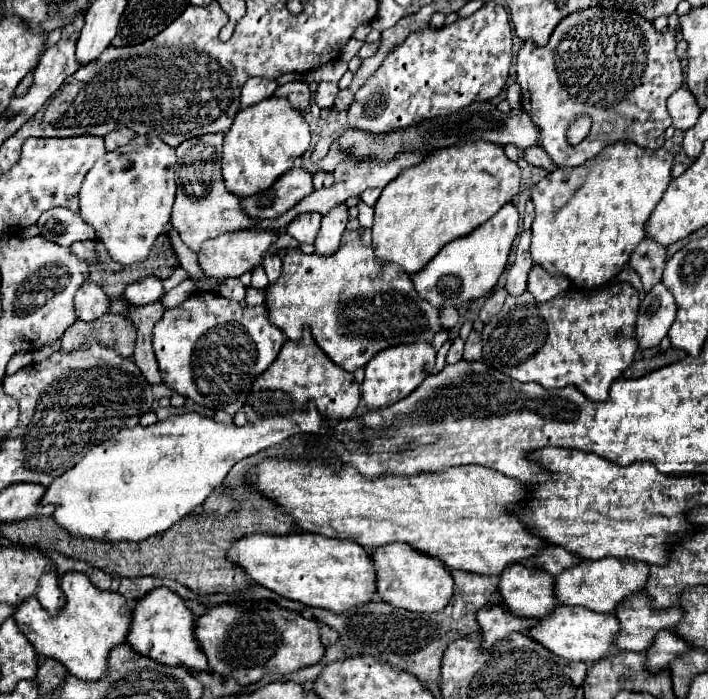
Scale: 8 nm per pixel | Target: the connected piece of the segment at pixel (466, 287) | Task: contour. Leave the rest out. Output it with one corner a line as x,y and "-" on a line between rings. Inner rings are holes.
509,202
493,218
475,228
471,234
457,238
449,242
445,248
441,248
441,252
425,268
411,274
411,280
419,296
435,308
459,306
463,302
487,296
495,288
499,276
505,270
507,256
517,234
517,222
517,208

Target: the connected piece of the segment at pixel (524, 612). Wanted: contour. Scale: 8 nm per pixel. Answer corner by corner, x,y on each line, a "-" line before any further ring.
511,564
499,576
499,594
513,616
543,618
555,606
553,576
523,564

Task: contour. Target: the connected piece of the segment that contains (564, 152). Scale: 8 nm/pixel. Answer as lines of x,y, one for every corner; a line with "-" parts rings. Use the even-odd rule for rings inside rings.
589,6
565,16
553,30
547,46
525,40
517,54
517,82
521,86
521,108
539,128
539,146
559,166
581,166
617,140
635,142
649,150
661,148
665,142
663,134
671,126
671,116
665,106
667,98
683,86
683,68
675,46
675,32
669,26
657,32
639,12
605,6
-
577,114
589,114
593,126
581,144
571,146
565,140
565,132

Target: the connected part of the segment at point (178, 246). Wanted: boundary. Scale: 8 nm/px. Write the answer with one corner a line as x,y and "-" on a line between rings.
175,228
169,230
169,238
171,238
171,246
173,246
175,254
177,254
179,266
181,266
183,270
187,270
187,274
189,274
193,280
205,280
207,276
203,274
203,270
201,270
199,264
197,264
197,254
191,252
191,250
181,242
179,232
177,232

